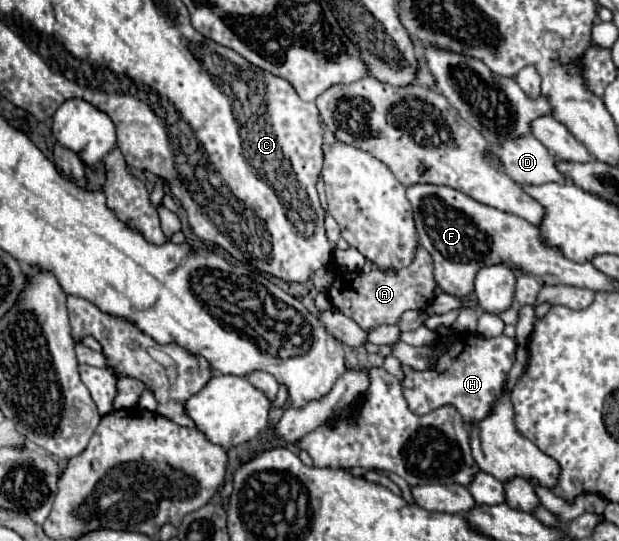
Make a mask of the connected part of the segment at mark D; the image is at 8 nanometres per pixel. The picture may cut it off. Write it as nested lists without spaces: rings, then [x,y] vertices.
[[[526,135],[522,139],[510,139],[500,145],[492,145],[492,153],[502,159],[506,173],[520,185],[544,185],[550,181],[566,183],[566,177],[556,167],[556,157],[532,135]]]

